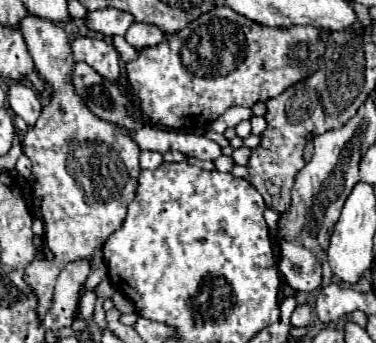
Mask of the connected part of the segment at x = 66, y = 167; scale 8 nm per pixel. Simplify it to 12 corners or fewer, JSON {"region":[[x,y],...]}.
{"region":[[63,27],[21,33],[51,103],[23,139],[53,261],[91,257],[137,191],[139,147],[73,93]]}

